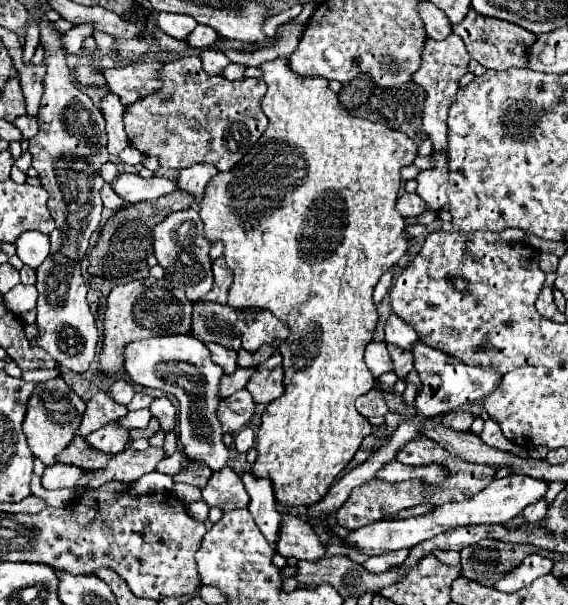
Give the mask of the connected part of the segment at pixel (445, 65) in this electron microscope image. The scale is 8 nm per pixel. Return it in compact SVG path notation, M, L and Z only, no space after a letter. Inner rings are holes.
M452 32L446 40L426 38L424 50L422 50L422 62L420 62L420 68L414 72L412 82L426 90L426 104L422 110L422 126L426 130L426 134L430 136L436 152L446 146L448 108L454 102L460 78L468 72L468 62L470 62L470 54L468 54L466 46L462 46L462 38L458 38L458 34Z

